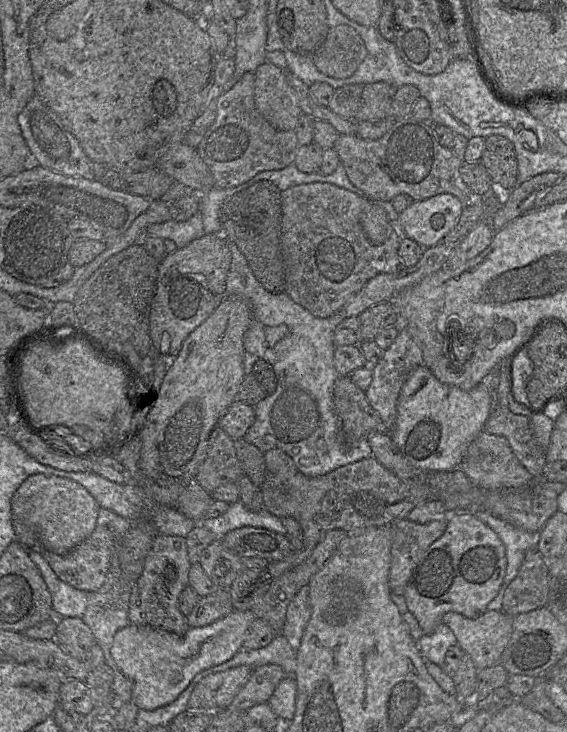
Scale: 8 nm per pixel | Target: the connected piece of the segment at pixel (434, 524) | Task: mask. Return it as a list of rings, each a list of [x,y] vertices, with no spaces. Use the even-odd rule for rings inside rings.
[[[444,517],[419,524],[408,519],[395,520],[390,524],[391,563],[389,586],[397,595],[403,595],[407,583],[422,553],[445,532]]]

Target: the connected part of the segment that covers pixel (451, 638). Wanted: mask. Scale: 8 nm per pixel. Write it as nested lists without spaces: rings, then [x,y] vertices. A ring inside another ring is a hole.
[[[440,623],[431,634],[422,635],[416,643],[425,660],[443,667],[448,648],[458,641],[450,627]]]

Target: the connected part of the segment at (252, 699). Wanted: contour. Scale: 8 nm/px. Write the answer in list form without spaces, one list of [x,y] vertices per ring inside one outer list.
[[[266,664],[254,668],[249,680],[228,708],[247,711],[255,705],[268,703],[276,687],[286,676],[284,669],[276,664]]]

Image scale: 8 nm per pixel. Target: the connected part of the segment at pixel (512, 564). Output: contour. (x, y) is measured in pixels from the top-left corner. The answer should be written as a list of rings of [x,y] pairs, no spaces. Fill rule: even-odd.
[[[486,510],[469,512],[490,527],[503,542],[506,554],[506,571],[500,590],[505,590],[515,578],[528,550],[537,549],[539,532],[529,532],[501,520]]]

